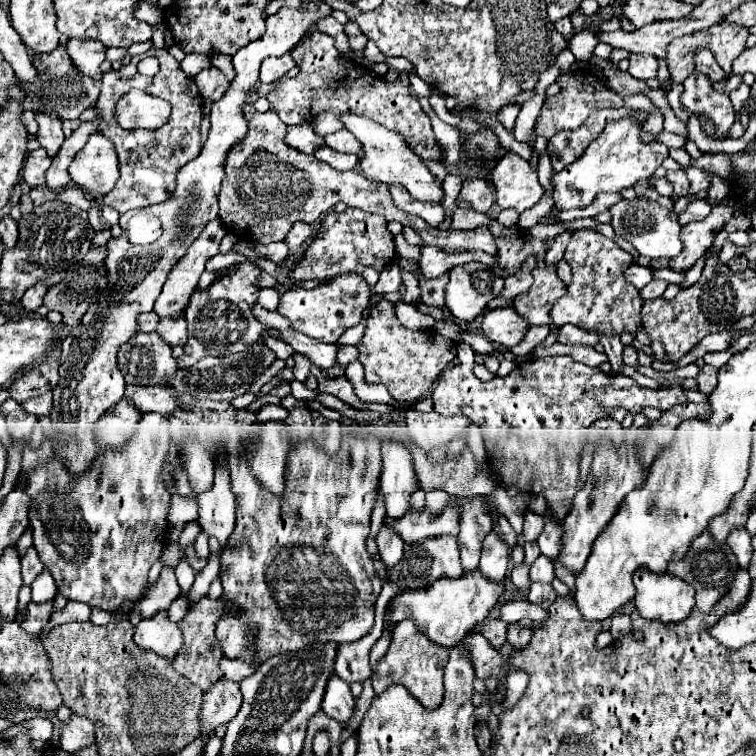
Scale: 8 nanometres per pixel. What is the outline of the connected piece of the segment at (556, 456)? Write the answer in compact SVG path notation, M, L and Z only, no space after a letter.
M465 342L457 343L457 357L460 364L444 370L440 380L436 382L438 388L432 390L432 402L434 402L434 412L452 416L456 412L466 414L474 424L482 428L486 452L490 466L494 474L498 476L500 482L506 486L514 484L522 492L532 492L532 494L542 494L546 498L546 504L550 506L552 514L558 516L560 520L568 514L574 494L576 494L576 480L578 480L578 460L582 454L580 442L574 438L574 434L580 428L590 426L598 416L604 414L604 406L610 404L610 408L622 406L628 412L638 412L644 406L654 406L658 410L668 410L676 404L688 402L686 390L682 386L672 386L664 390L654 390L640 386L634 378L630 376L616 376L610 380L600 368L590 368L586 364L580 364L572 360L570 356L548 356L548 358L532 358L526 362L520 362L508 376L500 378L494 376L488 382L482 382L480 378L474 376L475 353Z

